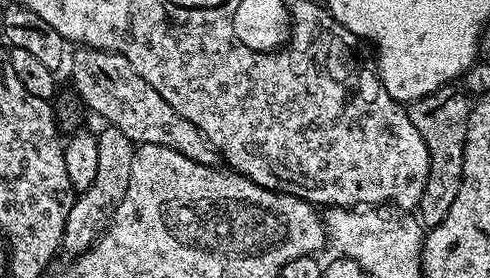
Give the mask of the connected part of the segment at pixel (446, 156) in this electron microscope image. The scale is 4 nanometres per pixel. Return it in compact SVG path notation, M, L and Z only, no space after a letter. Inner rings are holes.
M455 87L438 89L406 106L413 127L417 127L421 139L425 139L425 147L429 147L431 174L417 206L417 217L427 227L441 223L441 219L449 215L449 207L453 207L453 199L457 199L457 191L461 191L461 175L465 167L465 131L473 101L462 88L451 88Z

